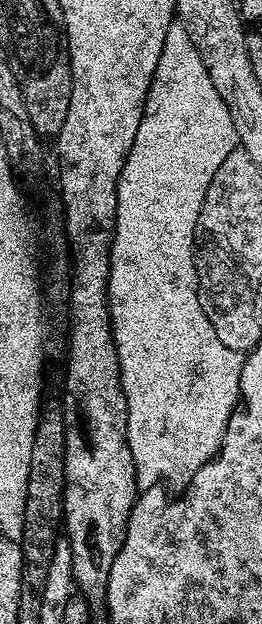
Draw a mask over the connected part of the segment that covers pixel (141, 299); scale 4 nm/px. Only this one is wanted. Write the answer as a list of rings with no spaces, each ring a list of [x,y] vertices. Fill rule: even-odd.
[[[180,21],[173,22],[167,29],[167,37],[163,41],[163,53],[159,57],[159,65],[153,74],[153,80],[147,93],[145,111],[139,121],[139,129],[135,133],[135,141],[129,150],[129,156],[121,170],[117,181],[117,216],[113,222],[113,243],[109,246],[109,320],[113,330],[113,341],[117,346],[117,357],[121,366],[121,384],[127,397],[127,441],[131,445],[131,457],[135,461],[138,488],[164,485],[166,488],[184,489],[199,473],[199,469],[207,460],[217,455],[217,450],[225,442],[225,430],[229,418],[238,410],[241,397],[241,364],[242,352],[227,349],[223,341],[219,341],[211,321],[207,321],[207,313],[203,313],[203,305],[197,296],[197,266],[193,260],[193,234],[199,221],[199,213],[203,205],[203,197],[207,197],[207,185],[215,177],[219,165],[227,161],[232,151],[238,150],[235,125],[231,121],[231,113],[219,97],[219,89],[211,85],[211,73],[207,73],[207,65],[203,65],[203,57],[199,57],[199,49],[191,41],[187,29]]]

